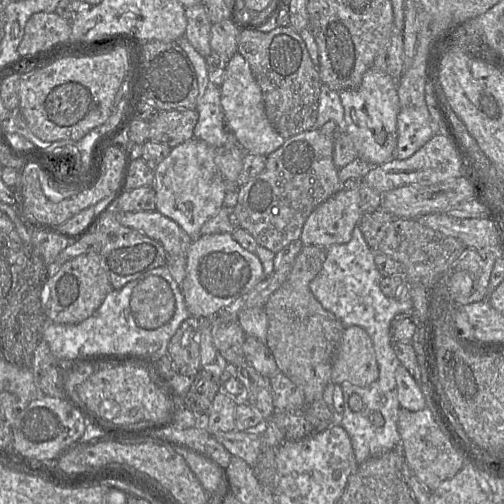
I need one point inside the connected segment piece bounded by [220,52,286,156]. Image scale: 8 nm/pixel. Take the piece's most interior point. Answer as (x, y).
(242, 101)

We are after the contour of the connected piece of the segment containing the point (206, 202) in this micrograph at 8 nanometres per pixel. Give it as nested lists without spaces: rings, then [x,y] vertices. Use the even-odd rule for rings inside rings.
[[[192,138],[176,147],[173,147],[169,153],[169,155],[162,160],[159,165],[156,167],[154,172],[154,189],[156,192],[156,211],[161,213],[162,215],[170,218],[174,222],[176,222],[188,235],[191,237],[202,236],[199,235],[199,232],[202,226],[208,221],[211,217],[219,212],[219,210],[223,207],[223,202],[226,196],[226,182],[223,179],[223,176],[213,161],[213,149],[218,147],[211,147],[205,141]]]

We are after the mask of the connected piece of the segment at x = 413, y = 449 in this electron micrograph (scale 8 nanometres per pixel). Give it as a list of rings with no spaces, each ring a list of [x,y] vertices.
[[[429,407],[419,411],[400,408],[398,414],[398,432],[401,437],[401,451],[412,472],[431,490],[454,477],[464,466],[466,460],[453,447],[447,435],[438,424],[437,416]]]

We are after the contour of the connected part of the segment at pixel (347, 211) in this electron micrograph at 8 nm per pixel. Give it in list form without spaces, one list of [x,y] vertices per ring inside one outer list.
[[[358,187],[339,190],[309,215],[300,240],[304,245],[324,248],[347,243],[361,216]]]

